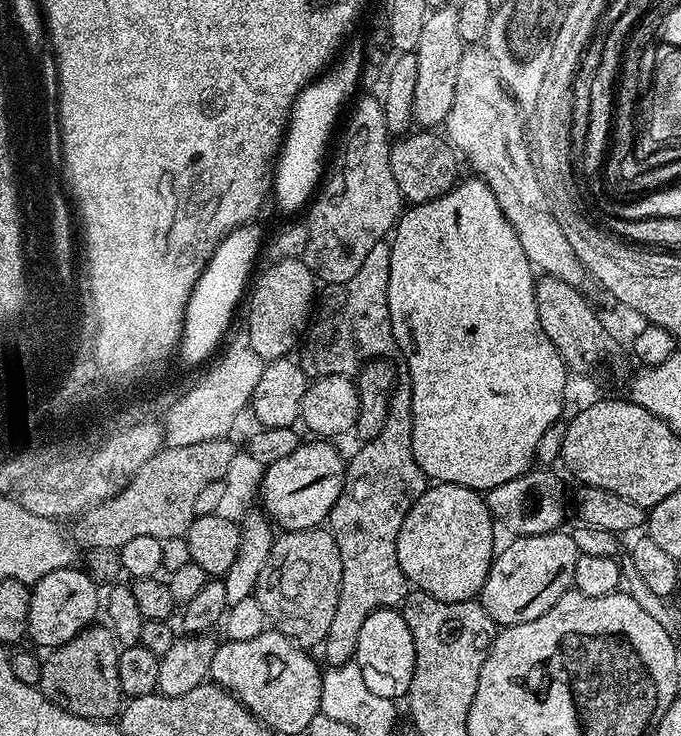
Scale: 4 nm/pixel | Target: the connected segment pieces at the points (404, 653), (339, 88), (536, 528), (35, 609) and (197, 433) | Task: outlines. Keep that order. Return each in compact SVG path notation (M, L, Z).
M396 608L374 610L370 618L362 625L358 634L358 646L354 663L361 668L362 679L366 687L379 697L400 702L407 697L410 682L414 678L414 634L410 634L410 626L406 626L403 611Z
M361 37L353 38L345 43L333 64L300 92L292 107L284 142L273 169L272 198L284 212L296 212L301 207L302 210L311 201L322 182L322 160L336 120L340 114L343 115L342 108L347 107L355 90L357 93L361 81L365 41Z
M534 468L510 482L489 489L485 500L495 521L508 532L507 535L533 536L557 531L563 524L564 496L561 482L546 468Z
M71 566L59 568L31 585L27 639L33 640L37 644L35 645L37 649L51 650L70 642L70 638L78 635L81 629L89 627L95 621L93 619L96 614L99 615L99 587L87 572L76 568Z
M240 334L230 340L227 341L228 349L219 353L220 361L167 412L162 421L167 447L194 446L194 442L227 437L236 419L251 405L254 386L258 386L258 378L262 378L266 361L254 354L248 335Z

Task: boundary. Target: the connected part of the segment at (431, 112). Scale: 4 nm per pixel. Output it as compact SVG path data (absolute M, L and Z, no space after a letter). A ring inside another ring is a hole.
M455 6L433 8L422 26L415 54L418 60L418 79L415 81L413 121L425 129L432 130L443 125L450 114L458 81L459 62L465 50L464 39L458 34L458 10Z

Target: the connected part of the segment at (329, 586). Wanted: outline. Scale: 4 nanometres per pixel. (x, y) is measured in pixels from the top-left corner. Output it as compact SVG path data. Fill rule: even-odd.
M327 527L281 531L273 539L262 574L258 574L254 595L275 631L290 638L299 648L312 650L315 644L323 645L330 630L341 582L342 554L338 554L338 542Z

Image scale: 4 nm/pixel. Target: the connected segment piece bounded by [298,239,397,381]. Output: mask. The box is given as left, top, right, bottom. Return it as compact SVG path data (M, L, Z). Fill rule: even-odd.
M387 239L378 241L370 250L370 254L366 254L361 268L358 269L358 274L354 274L354 278L341 284L327 285L319 293L314 315L311 317L306 335L298 348L298 353L300 352L298 363L300 369L308 376L309 381L329 374L355 374L369 360L388 358L391 352L397 351L396 339L392 333L392 323L390 322L390 310L388 309L388 275L390 274L391 253L392 246Z

